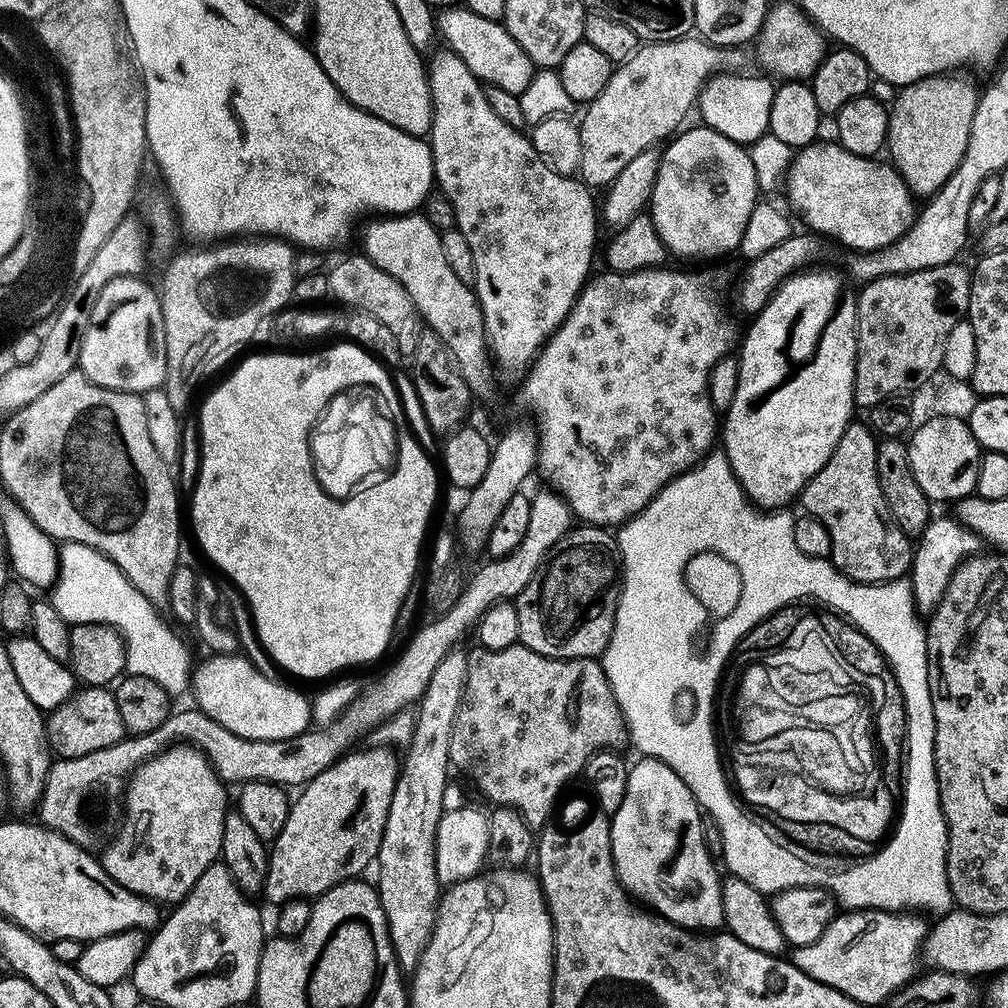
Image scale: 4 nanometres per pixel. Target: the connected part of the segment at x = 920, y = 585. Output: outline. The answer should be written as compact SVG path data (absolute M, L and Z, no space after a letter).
M933 518L929 522L926 530L918 538L918 543L915 545L910 569L912 599L916 601L917 609L921 613L931 614L935 612L956 567L964 560L967 560L968 557L977 555L981 548L982 541L980 537L973 534L959 520L955 518L949 518L949 520Z

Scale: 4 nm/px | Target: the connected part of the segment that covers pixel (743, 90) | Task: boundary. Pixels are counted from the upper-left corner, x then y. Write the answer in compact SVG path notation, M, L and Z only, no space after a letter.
M722 72L707 80L703 90L700 92L698 113L700 112L701 118L704 119L701 120L703 127L713 128L718 134L730 138L735 144L751 146L756 140L762 138L764 134L768 132L770 102L774 102L774 94L776 93L777 85L764 74L759 74L760 76L740 75L744 74Z

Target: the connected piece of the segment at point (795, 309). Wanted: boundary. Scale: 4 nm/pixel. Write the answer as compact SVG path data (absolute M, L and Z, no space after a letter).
M800 270L780 281L778 287L768 297L763 308L755 313L756 321L748 328L748 333L743 333L742 343L738 348L740 369L738 370L738 386L734 390L734 402L730 402L727 412L722 416L722 451L728 457L730 466L748 495L749 501L761 510L780 510L788 503L795 501L805 486L830 462L830 454L838 446L844 431L853 423L854 416L854 370L856 369L856 305L840 301L840 280L832 272L808 272Z

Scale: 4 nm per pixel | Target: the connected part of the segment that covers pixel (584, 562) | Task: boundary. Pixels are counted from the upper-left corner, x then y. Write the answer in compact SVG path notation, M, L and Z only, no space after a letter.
M576 526L557 542L538 566L526 590L516 595L519 643L549 660L590 660L603 657L616 621L622 587L622 561L615 535L604 526Z

